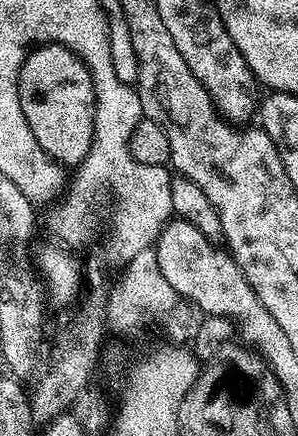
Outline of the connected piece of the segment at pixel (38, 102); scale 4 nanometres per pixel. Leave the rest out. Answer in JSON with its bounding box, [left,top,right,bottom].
[16,44,94,168]

